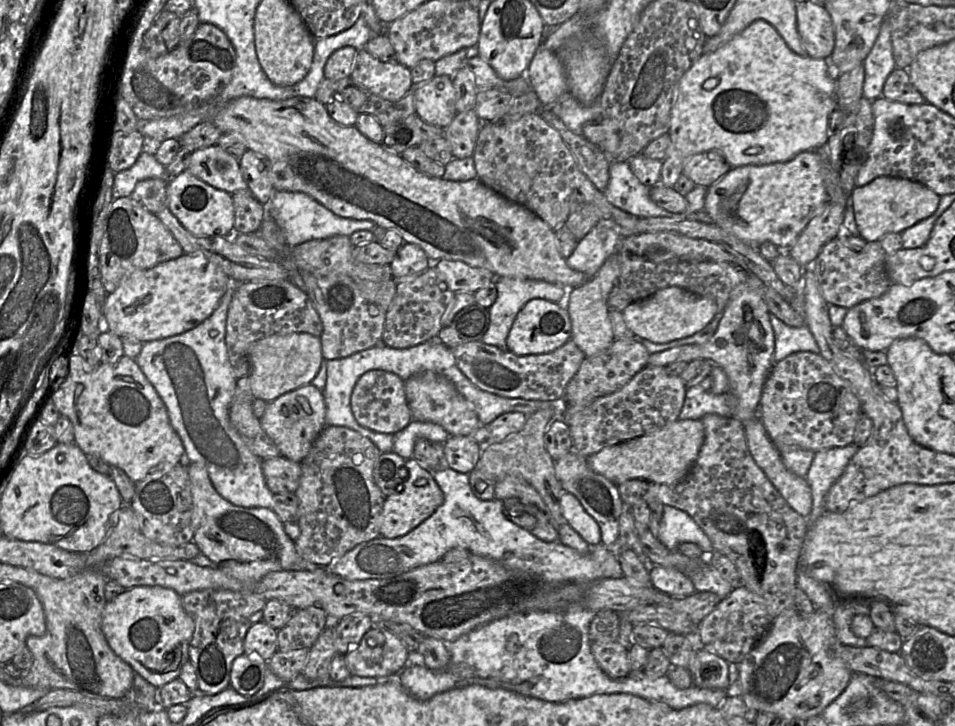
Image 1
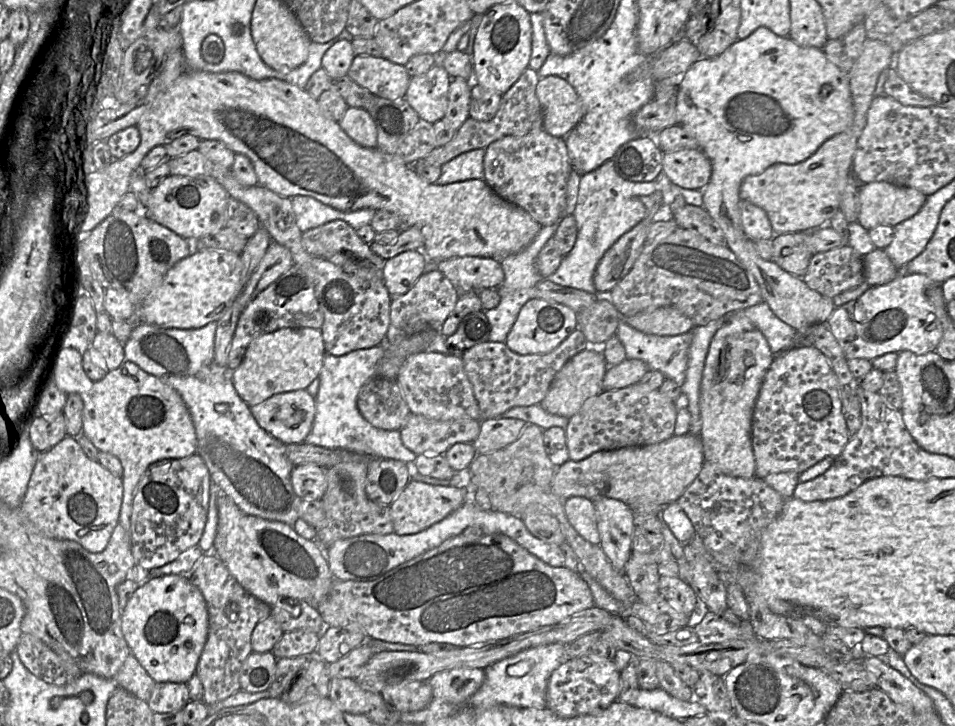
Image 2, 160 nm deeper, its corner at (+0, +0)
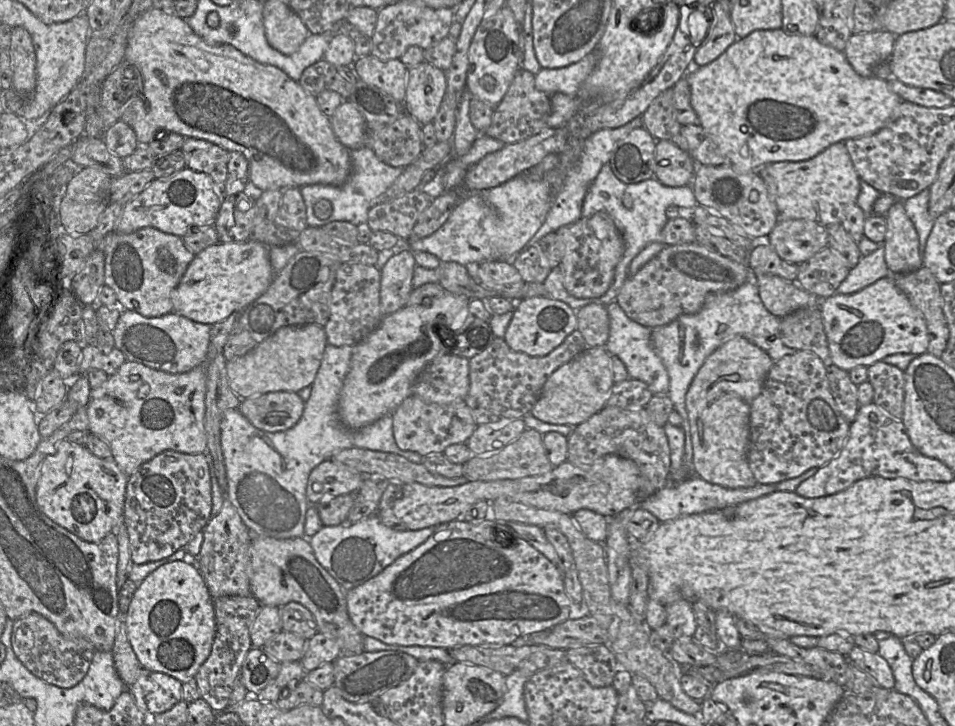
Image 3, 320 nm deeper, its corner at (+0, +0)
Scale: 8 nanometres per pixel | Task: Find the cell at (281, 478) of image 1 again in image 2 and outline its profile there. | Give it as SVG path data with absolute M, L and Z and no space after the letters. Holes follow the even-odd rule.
M314 463L294 466L291 483L296 496L304 499L321 499L327 489L325 468Z

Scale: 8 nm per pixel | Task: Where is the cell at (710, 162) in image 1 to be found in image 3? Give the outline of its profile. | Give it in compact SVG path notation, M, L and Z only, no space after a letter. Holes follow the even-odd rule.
M666 140L656 141L654 178L665 186L690 185L697 166L687 151Z

